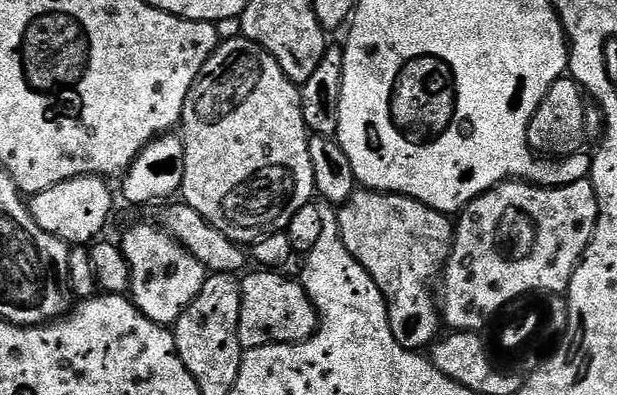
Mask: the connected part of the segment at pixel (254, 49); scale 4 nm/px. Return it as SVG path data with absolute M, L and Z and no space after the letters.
M237 37L219 42L218 47L208 57L208 61L200 69L192 89L188 89L188 97L184 101L182 110L182 121L180 124L180 134L184 145L184 181L180 192L181 202L188 204L212 229L220 229L224 237L228 237L232 242L239 245L252 245L257 239L262 239L265 235L271 235L277 231L285 231L288 221L296 217L296 209L304 209L315 198L314 170L312 169L312 157L310 156L310 135L304 125L302 116L302 93L299 84L291 81L280 69L276 57L268 54L258 43L245 37Z

